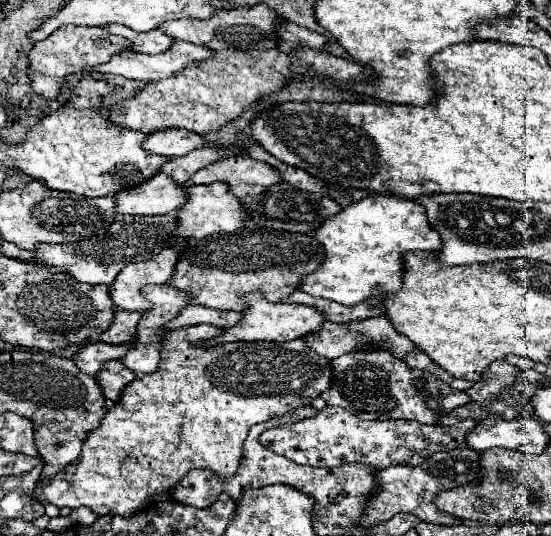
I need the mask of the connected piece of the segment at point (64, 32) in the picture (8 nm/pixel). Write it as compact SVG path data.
M63 26L53 32L49 38L35 42L35 48L29 54L29 78L33 90L43 96L55 100L61 94L61 88L71 74L83 74L87 68L95 68L99 64L109 62L109 58L127 52L123 38L109 34L105 28L91 28L91 26Z

